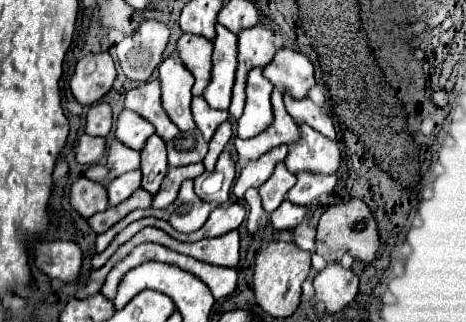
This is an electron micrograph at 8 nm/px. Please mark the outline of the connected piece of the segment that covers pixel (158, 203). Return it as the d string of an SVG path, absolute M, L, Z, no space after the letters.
M194 163L194 165L186 165L186 167L176 167L176 169L168 169L160 191L154 195L152 207L156 209L164 209L166 205L170 205L180 191L182 181L186 179L196 179L198 175L204 173L204 165L202 163Z

